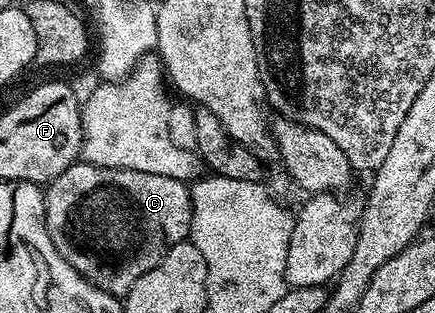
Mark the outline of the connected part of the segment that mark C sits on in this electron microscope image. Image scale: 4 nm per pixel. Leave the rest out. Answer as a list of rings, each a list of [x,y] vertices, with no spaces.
[[[76,162],[69,165],[58,178],[46,185],[43,201],[45,202],[45,222],[49,238],[57,250],[57,254],[61,254],[61,258],[65,258],[65,262],[69,262],[69,266],[73,266],[73,270],[77,270],[77,274],[81,274],[89,283],[97,285],[101,290],[108,292],[110,296],[125,297],[143,274],[148,274],[149,270],[153,270],[161,262],[164,252],[169,251],[175,243],[186,241],[191,234],[191,189],[184,181],[177,178],[165,178],[161,174],[145,174],[141,170],[102,168],[96,164]]]

